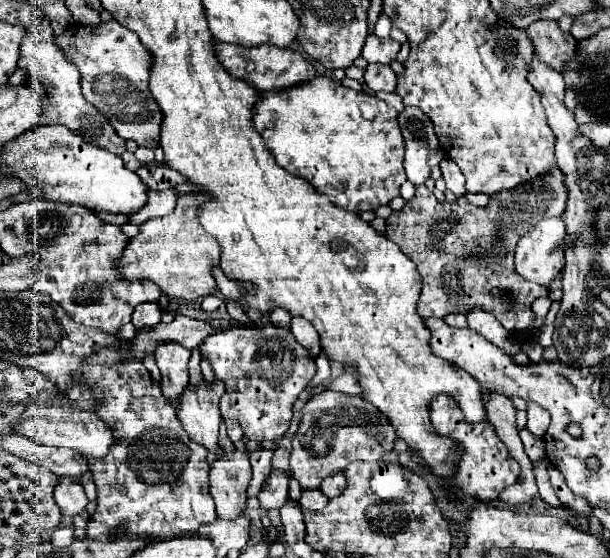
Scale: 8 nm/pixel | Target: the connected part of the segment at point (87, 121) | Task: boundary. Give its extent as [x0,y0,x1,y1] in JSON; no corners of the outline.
[21,18,125,156]

